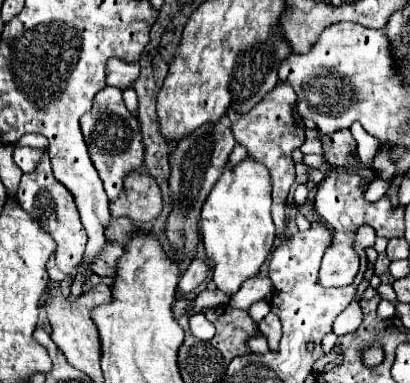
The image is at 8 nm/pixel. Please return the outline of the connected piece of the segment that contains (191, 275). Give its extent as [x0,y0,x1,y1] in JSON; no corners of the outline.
[179,260,209,296]

